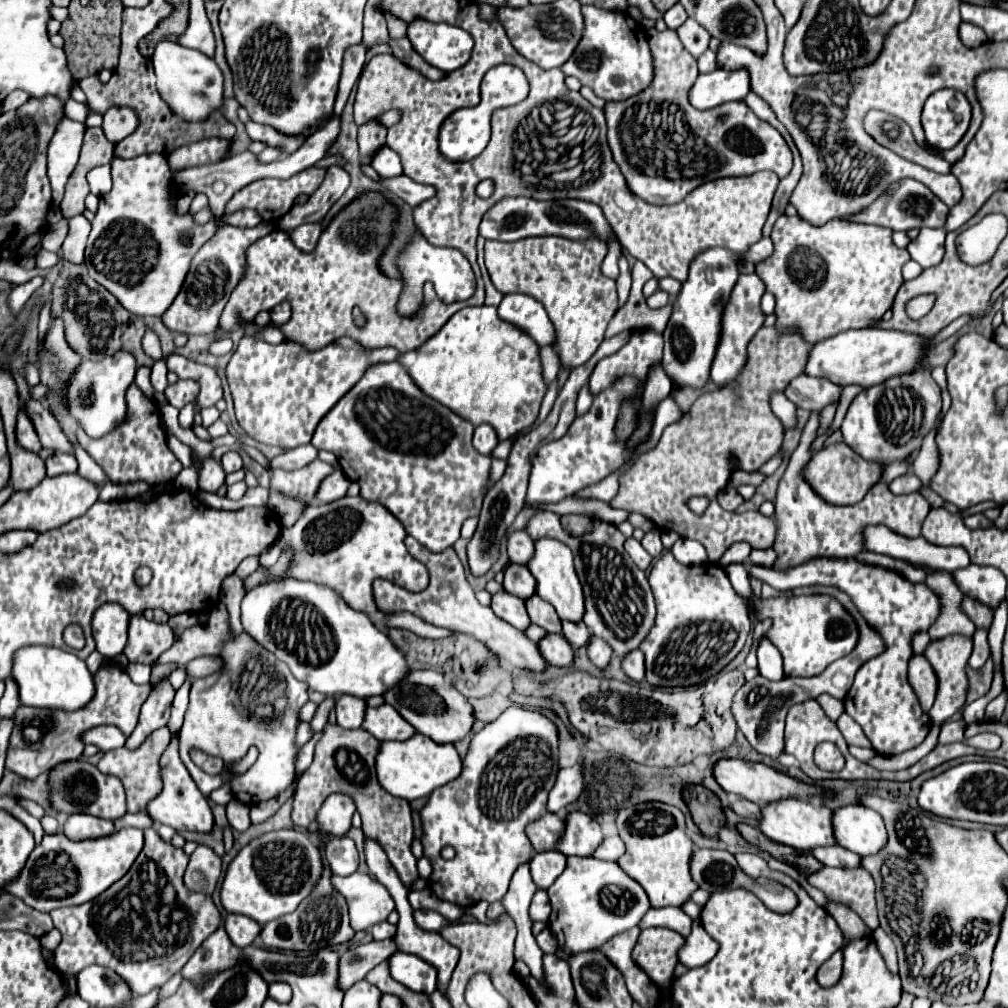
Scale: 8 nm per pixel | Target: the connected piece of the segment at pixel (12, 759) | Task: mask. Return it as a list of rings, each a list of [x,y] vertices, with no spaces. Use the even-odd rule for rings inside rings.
[[[106,662],[94,674],[94,686],[96,686],[94,700],[90,700],[90,704],[86,704],[86,708],[80,708],[78,712],[20,706],[14,714],[14,732],[10,736],[10,744],[6,750],[6,768],[16,772],[22,778],[34,780],[42,772],[50,772],[50,768],[54,768],[62,762],[78,760],[84,750],[82,732],[86,732],[90,728],[112,724],[112,726],[120,728],[126,736],[130,736],[130,732],[136,728],[140,708],[152,690],[150,684],[138,686],[130,680],[130,676],[126,674],[124,668],[118,668],[116,664]],[[32,726],[44,730],[44,734],[38,742],[30,742],[24,738],[24,730],[32,728]]]

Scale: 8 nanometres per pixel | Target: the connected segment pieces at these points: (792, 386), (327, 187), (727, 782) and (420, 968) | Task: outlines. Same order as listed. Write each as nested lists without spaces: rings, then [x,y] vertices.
[[[800,374],[786,386],[784,394],[798,408],[820,410],[820,408],[826,408],[830,402],[838,400],[842,394],[842,388],[836,384],[830,384],[830,380],[818,380],[818,378]]]
[[[330,166],[326,170],[324,182],[320,188],[308,198],[306,204],[294,206],[282,220],[282,226],[300,226],[300,224],[316,224],[322,222],[332,204],[346,192],[350,186],[350,176],[340,166]]]
[[[720,758],[712,768],[712,776],[720,784],[720,788],[726,790],[728,794],[738,794],[738,796],[742,796],[750,802],[756,802],[758,806],[764,806],[768,802],[776,802],[776,800],[782,800],[782,798],[790,798],[790,796],[814,798],[822,792],[818,786],[802,784],[802,782],[778,772],[776,768],[770,768],[766,764],[748,762],[748,760],[742,760],[742,758]]]
[[[394,952],[388,958],[388,968],[390,976],[412,992],[430,996],[436,990],[436,970],[414,954]]]

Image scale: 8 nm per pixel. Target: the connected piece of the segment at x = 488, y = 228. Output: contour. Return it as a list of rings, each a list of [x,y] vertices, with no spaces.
[[[526,196],[502,198],[484,214],[480,224],[480,236],[492,238],[492,240],[504,240],[504,242],[514,242],[528,236],[564,236],[572,240],[598,236],[608,244],[608,254],[604,258],[602,274],[608,278],[616,278],[618,256],[622,252],[622,246],[618,240],[612,240],[608,232],[610,232],[610,224],[606,222],[600,206],[586,200],[574,200],[574,198],[564,198],[564,200],[534,200]]]

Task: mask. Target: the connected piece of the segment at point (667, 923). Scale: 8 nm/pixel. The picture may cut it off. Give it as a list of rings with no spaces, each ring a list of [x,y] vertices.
[[[650,908],[650,912],[646,912],[646,918],[638,922],[638,928],[650,928],[650,926],[662,926],[662,928],[670,928],[680,932],[684,938],[690,934],[690,926],[692,920],[690,916],[686,916],[680,908]]]

